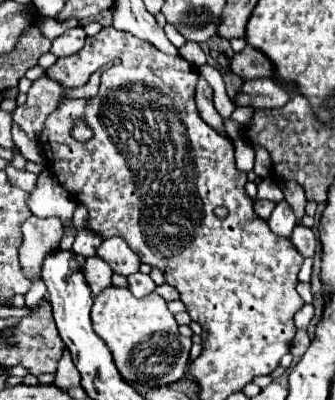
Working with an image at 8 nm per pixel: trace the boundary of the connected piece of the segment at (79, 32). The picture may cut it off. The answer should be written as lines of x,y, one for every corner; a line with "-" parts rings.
74,27
66,33
62,33
56,41
52,41
50,53
56,57
70,57
72,53
78,53
84,47
86,41
86,31
82,27

